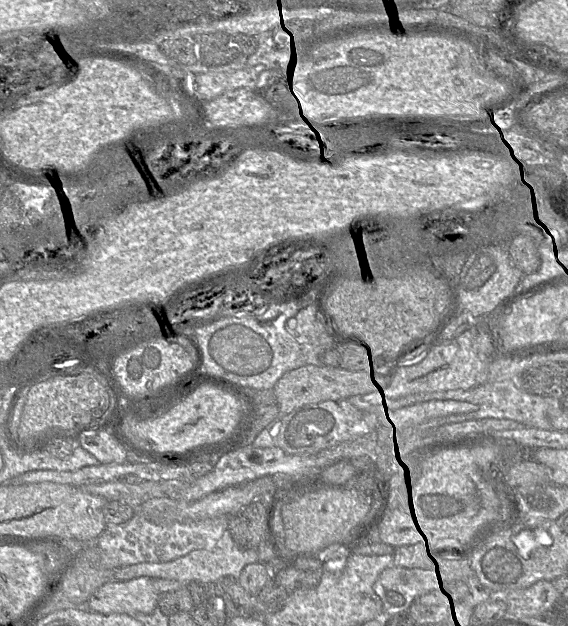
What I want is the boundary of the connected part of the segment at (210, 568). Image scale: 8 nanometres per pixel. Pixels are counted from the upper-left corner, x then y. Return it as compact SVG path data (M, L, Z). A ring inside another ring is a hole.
M226 530L212 551L196 550L188 555L162 565L136 564L114 572L114 581L129 581L136 578L176 580L181 583L200 582L212 584L219 580L238 579L242 570L258 562L256 549L241 549Z

